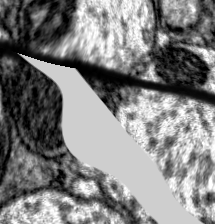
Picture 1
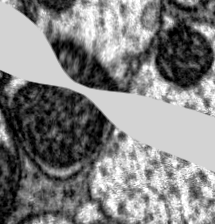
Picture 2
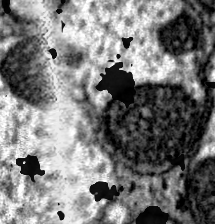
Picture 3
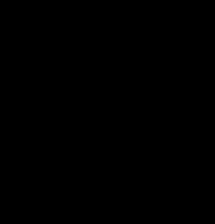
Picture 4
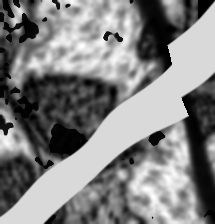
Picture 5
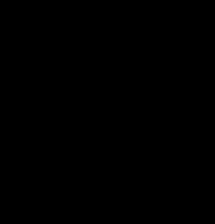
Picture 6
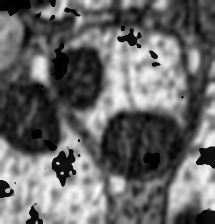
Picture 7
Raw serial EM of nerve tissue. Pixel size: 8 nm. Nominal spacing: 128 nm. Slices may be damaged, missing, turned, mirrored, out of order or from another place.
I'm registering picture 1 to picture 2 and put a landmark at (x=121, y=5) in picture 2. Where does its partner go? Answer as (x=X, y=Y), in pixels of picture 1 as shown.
(x=123, y=30)

